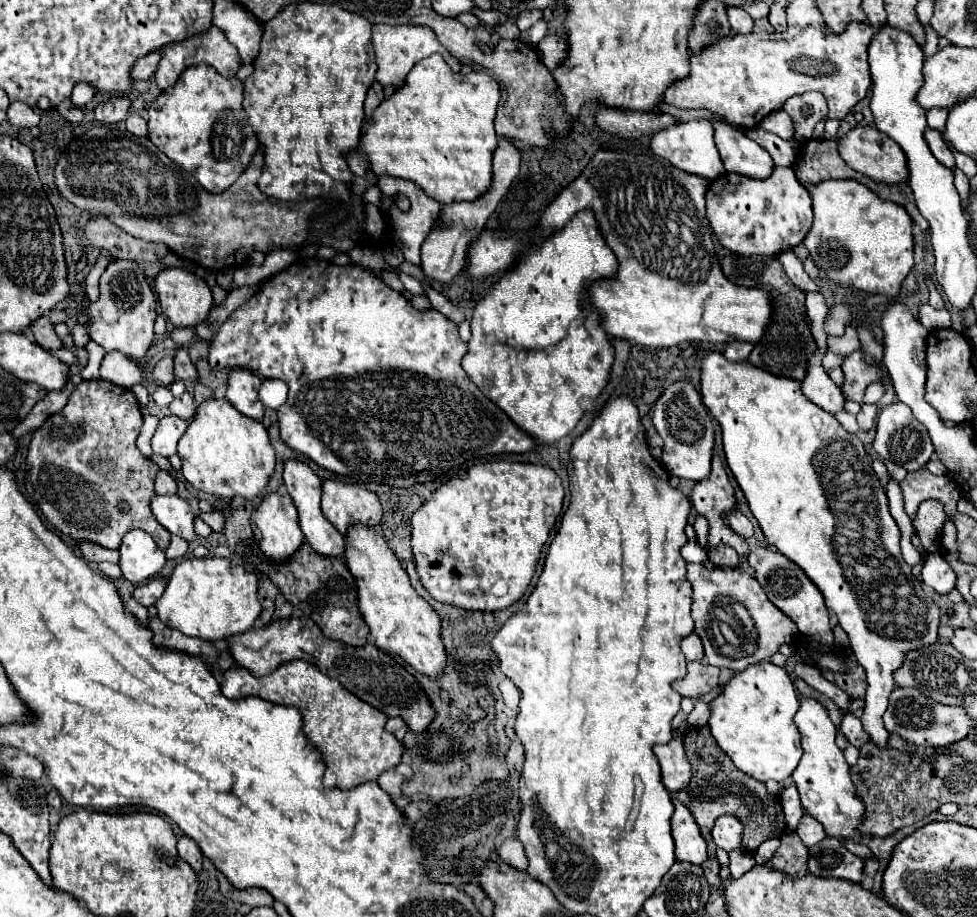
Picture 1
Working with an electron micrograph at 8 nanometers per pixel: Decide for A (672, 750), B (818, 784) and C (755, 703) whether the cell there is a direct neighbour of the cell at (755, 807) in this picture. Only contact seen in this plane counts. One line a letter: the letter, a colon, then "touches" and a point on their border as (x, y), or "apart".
A: touches (688, 762)
B: apart
C: touches (732, 759)

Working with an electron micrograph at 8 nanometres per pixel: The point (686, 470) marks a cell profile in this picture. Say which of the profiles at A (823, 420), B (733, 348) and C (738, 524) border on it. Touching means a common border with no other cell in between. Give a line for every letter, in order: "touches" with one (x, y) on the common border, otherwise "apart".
A: touches (705, 406)
B: apart
C: apart

